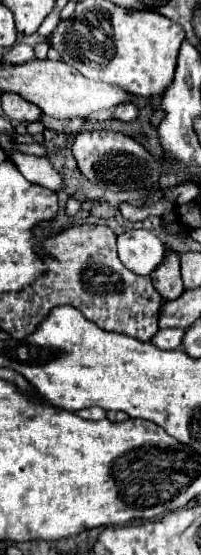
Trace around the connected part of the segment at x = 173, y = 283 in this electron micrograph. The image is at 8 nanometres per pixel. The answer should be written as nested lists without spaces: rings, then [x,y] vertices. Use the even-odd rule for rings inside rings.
[[[169,249],[169,253],[165,253],[165,261],[161,263],[161,267],[157,267],[153,273],[151,273],[151,279],[153,279],[153,287],[161,293],[163,299],[175,299],[179,297],[185,287],[183,287],[183,281],[181,281],[181,271],[179,271],[179,253]]]

